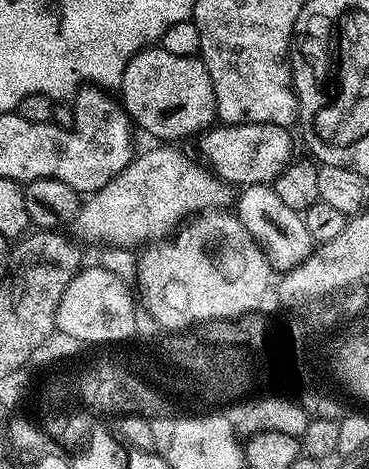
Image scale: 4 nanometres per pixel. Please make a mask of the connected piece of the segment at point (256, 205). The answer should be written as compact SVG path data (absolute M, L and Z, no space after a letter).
M248 184L237 193L238 209L236 215L238 221L244 226L251 239L258 244L262 253L266 255L266 260L270 263L271 269L275 273L293 273L297 268L310 257L316 245L312 237L308 234L308 229L302 221L302 213L291 210L284 206L280 198L276 198L273 187L268 184Z

